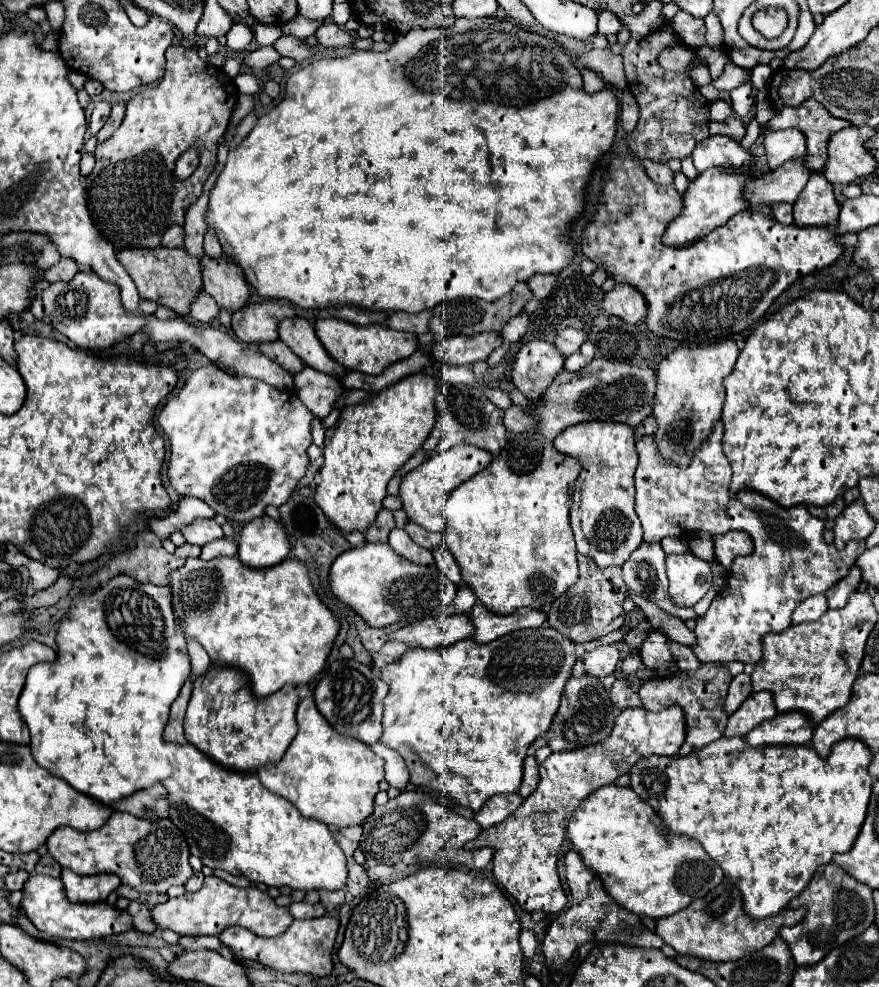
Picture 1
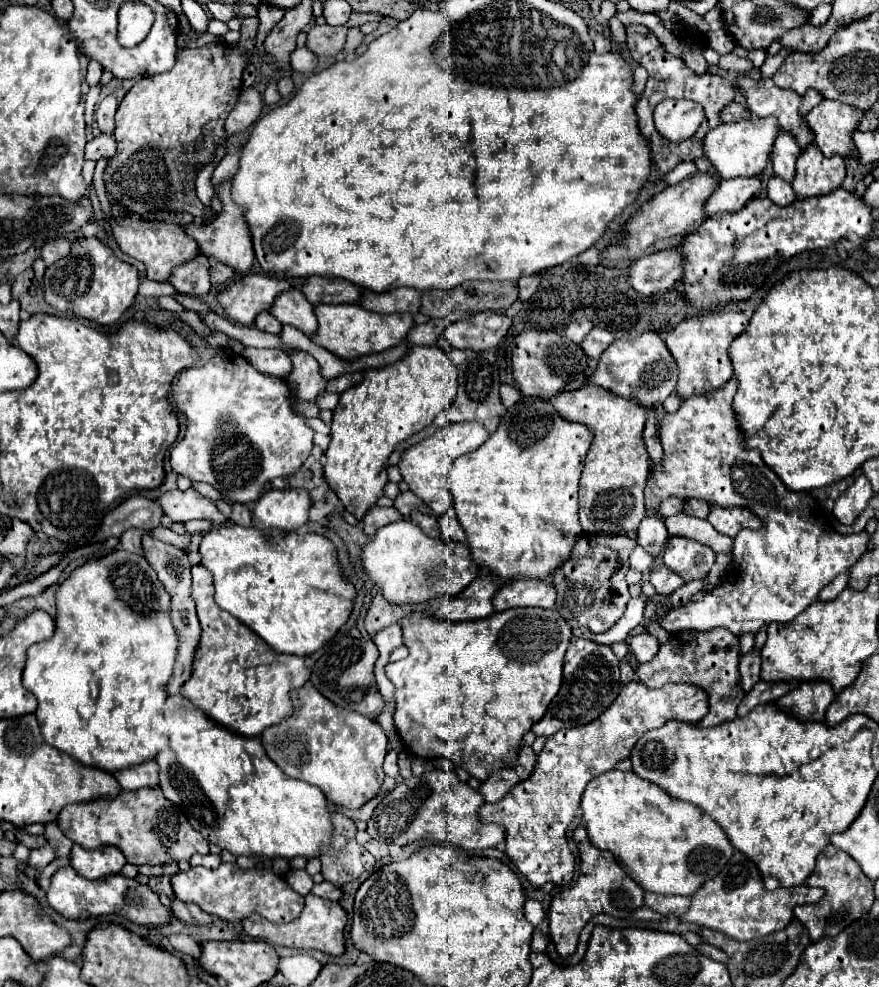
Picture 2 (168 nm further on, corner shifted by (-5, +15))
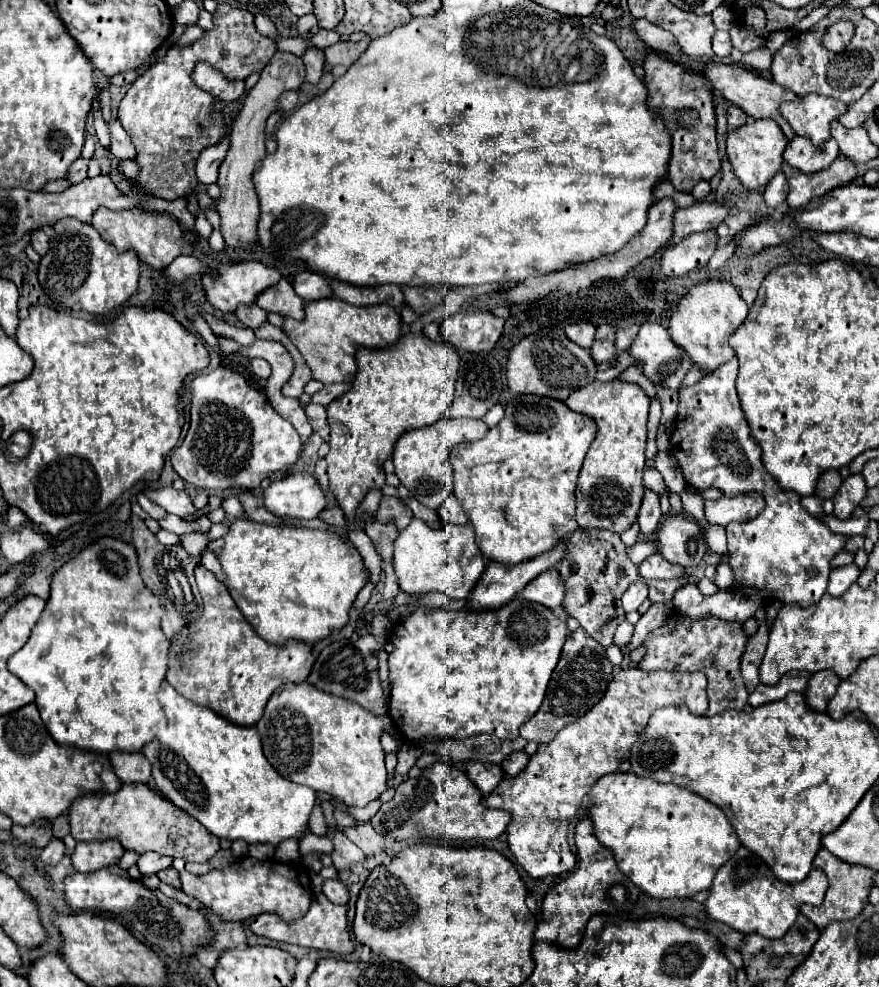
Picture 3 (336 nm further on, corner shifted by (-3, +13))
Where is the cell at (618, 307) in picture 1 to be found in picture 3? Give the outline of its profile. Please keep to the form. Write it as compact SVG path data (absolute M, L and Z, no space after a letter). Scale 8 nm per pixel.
M713 230L685 236L681 242L669 246L661 260L661 270L667 278L685 276L691 270L703 268L717 248L717 234Z

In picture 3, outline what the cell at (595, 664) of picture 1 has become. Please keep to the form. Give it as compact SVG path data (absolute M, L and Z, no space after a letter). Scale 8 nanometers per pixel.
M641 582L631 584L625 594L623 594L623 610L631 612L631 610L639 610L639 606L643 604L643 600L647 598L647 588Z

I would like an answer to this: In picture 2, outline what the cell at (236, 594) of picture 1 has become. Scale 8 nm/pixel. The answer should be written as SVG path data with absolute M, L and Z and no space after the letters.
M223 524L221 528L211 528L199 546L203 556L201 564L213 572L215 578L215 602L219 608L227 610L241 622L245 622L255 634L259 634L275 652L281 654L313 654L319 650L329 638L333 638L343 626L353 610L357 590L343 576L335 544L313 532L293 530L281 536L273 532L273 540L265 540L255 526L239 526L239 524Z

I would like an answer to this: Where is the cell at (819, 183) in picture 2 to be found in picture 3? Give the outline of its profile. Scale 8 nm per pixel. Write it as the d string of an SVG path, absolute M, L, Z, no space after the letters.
M795 136L795 140L787 144L783 154L785 162L803 174L815 174L827 168L837 156L839 156L839 148L833 138L827 140L825 146L817 148L811 144L809 138L803 138L803 136Z

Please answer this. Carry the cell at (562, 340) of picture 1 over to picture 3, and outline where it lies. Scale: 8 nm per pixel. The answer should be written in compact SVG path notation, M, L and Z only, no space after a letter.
M571 322L565 326L564 333L571 342L589 350L593 344L593 338L595 338L595 326L591 322Z

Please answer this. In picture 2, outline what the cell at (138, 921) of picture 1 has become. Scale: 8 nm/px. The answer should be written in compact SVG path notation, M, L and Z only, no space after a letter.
M157 876L149 880L149 888L155 890L157 894L165 894L173 900L173 888L171 888L171 880L167 876Z

